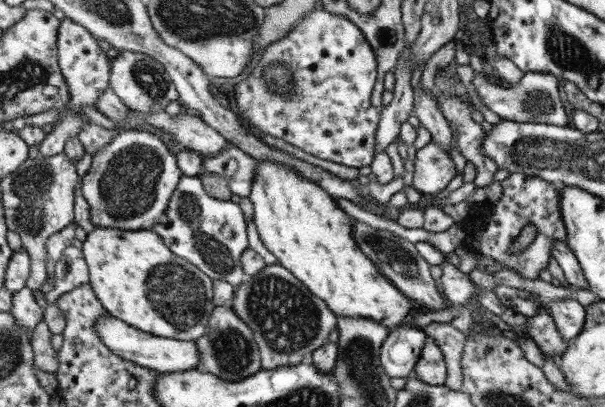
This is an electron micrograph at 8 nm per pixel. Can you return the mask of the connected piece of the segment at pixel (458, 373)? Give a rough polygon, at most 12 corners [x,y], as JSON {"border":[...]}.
{"border":[[433,321],[424,331],[443,349],[446,385],[462,390],[461,358],[468,336],[451,322]]}

